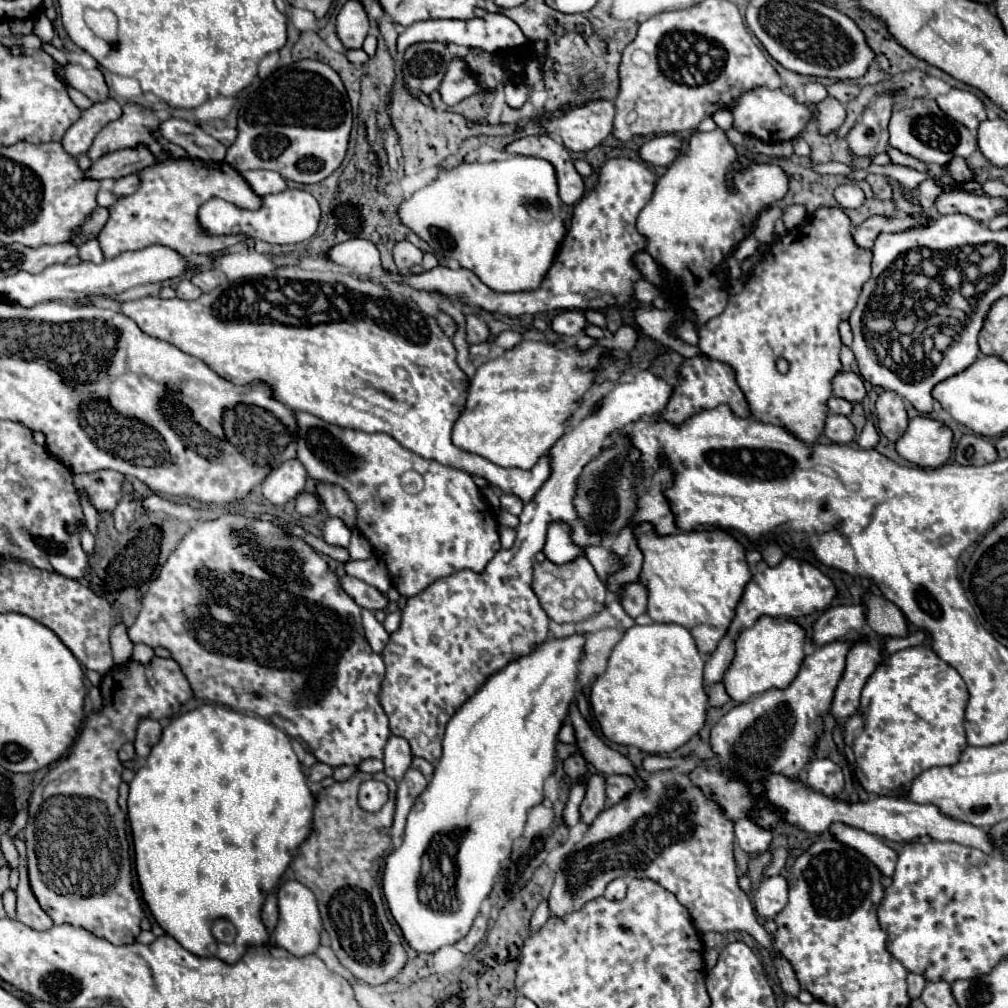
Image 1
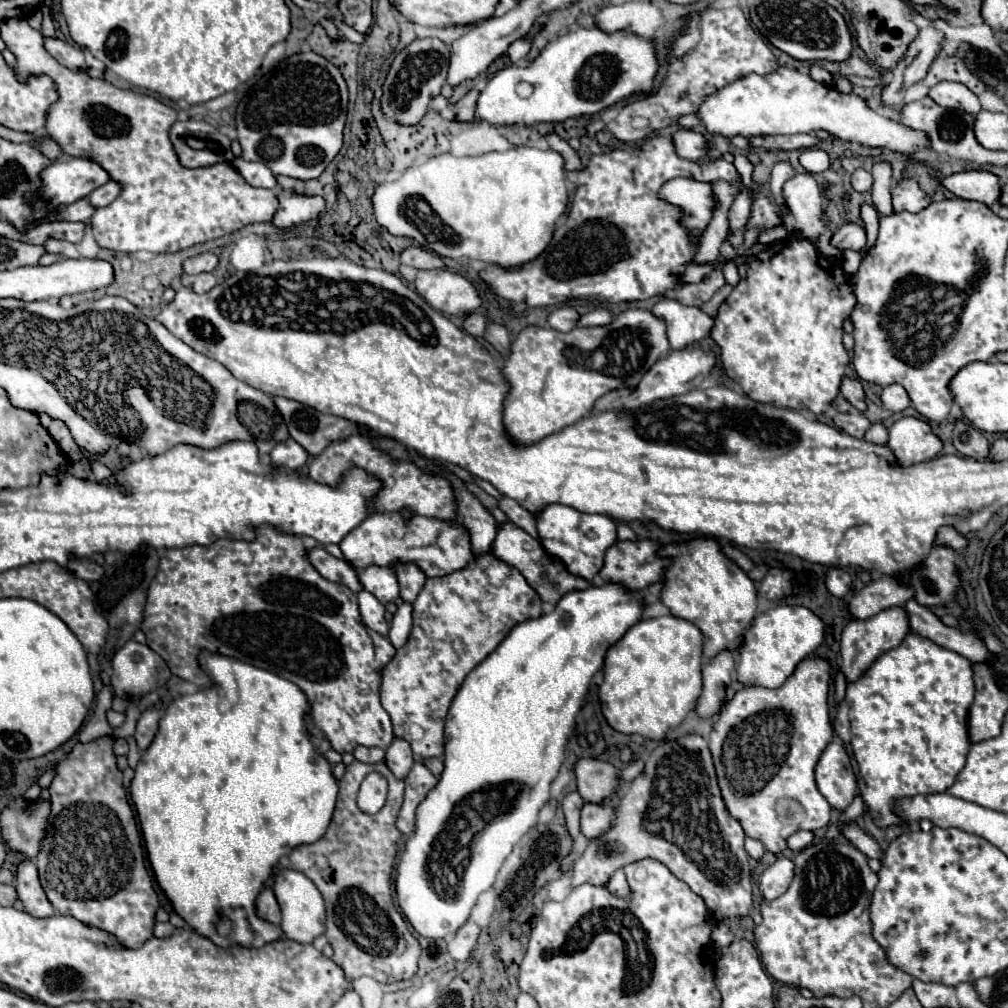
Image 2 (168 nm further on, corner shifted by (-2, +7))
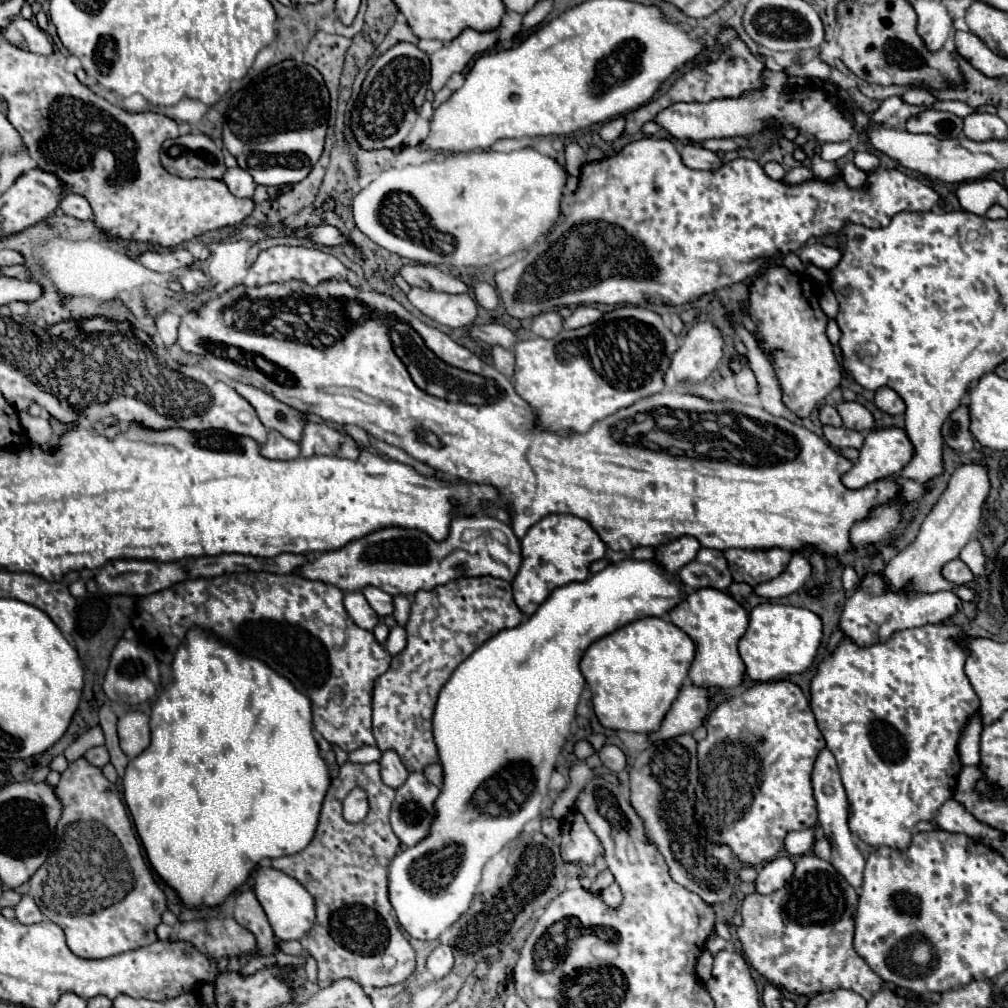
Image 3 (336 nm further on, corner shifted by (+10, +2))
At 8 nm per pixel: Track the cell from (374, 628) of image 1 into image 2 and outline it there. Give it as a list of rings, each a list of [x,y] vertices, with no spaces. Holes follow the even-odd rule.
[[[368,591],[358,593],[358,603],[360,603],[360,615],[366,623],[368,629],[374,629],[380,635],[388,633],[388,621],[384,617],[384,605]]]

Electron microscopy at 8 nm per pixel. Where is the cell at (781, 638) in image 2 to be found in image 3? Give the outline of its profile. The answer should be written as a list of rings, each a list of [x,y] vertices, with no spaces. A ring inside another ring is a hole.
[[[760,604],[750,612],[750,626],[738,644],[746,666],[744,676],[752,682],[770,682],[804,672],[812,664],[820,640],[822,622],[814,612],[784,604]]]

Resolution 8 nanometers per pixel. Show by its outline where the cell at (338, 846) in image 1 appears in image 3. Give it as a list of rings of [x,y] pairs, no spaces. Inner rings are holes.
[[[346,762],[344,766],[340,766],[340,774],[332,780],[326,792],[322,812],[320,812],[320,824],[316,828],[312,842],[298,854],[280,856],[272,860],[272,866],[276,870],[296,878],[312,894],[316,902],[316,922],[312,930],[308,932],[308,942],[310,942],[308,950],[318,962],[318,986],[320,988],[326,988],[340,978],[350,978],[360,986],[384,988],[384,986],[404,982],[416,968],[414,948],[404,938],[394,918],[392,904],[388,900],[388,862],[400,850],[400,842],[388,822],[392,800],[394,800],[394,790],[388,788],[380,780],[378,762],[370,762],[370,764]],[[356,786],[366,790],[370,812],[362,822],[350,824],[342,816],[342,798],[346,798],[346,794]]]

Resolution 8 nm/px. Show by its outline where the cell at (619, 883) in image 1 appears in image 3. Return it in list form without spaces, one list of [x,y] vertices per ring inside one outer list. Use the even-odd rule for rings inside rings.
[[[614,882],[614,884],[610,884],[608,888],[604,888],[602,892],[600,892],[600,896],[602,896],[602,900],[608,904],[608,906],[612,906],[612,908],[616,908],[616,906],[620,906],[620,902],[622,902],[622,894],[620,894],[620,886]]]

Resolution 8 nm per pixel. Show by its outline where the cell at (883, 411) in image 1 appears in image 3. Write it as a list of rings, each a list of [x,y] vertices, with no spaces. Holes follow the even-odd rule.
[[[878,388],[874,394],[874,404],[886,414],[904,414],[904,400],[892,388]]]

